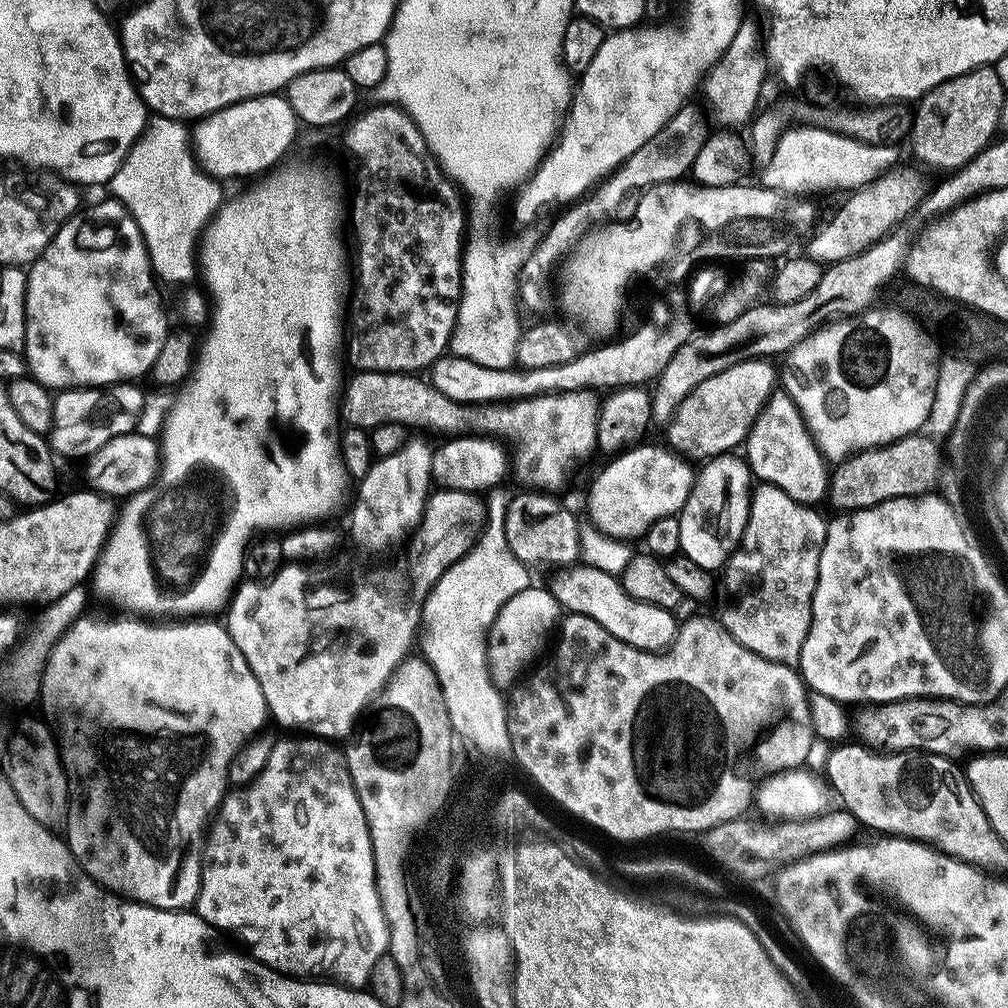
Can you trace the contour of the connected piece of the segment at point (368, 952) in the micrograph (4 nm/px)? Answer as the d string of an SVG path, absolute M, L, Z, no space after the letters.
M300 734L297 740L280 740L269 750L268 762L260 778L252 786L252 793L249 794L248 801L244 804L244 813L240 816L240 825L236 828L236 837L233 838L224 861L213 868L203 869L200 897L196 899L194 908L206 923L221 933L233 932L234 935L241 936L246 943L256 944L256 959L273 968L275 972L283 972L286 976L297 978L323 978L328 982L360 990L369 983L375 963L388 952L388 923L376 889L372 835L368 829L366 814L354 790L345 753L336 748L339 747L327 738Z

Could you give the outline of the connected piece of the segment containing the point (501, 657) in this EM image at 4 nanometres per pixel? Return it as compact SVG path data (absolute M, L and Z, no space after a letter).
M529 586L501 608L488 637L488 667L498 688L507 689L519 679L522 668L539 654L546 636L557 627L561 614L560 604L547 587Z

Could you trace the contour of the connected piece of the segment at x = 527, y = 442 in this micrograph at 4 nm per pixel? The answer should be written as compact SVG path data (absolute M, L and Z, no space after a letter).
M357 371L355 373L356 377L353 378L352 381L347 381L346 387L342 392L342 420L345 425L351 426L356 430L371 430L373 428L377 428L378 426L382 426L383 424L403 424L407 426L409 429L415 430L424 424L433 424L434 427L438 428L442 432L448 432L446 434L464 434L472 430L480 430L478 428L482 427L484 421L486 422L486 426L489 429L486 429L489 433L504 437L510 435L512 439L517 440L518 446L516 448L517 454L514 454L514 472L517 472L518 475L521 476L522 479L525 480L525 485L531 486L536 490L556 490L552 488L560 488L564 483L568 480L568 467L571 466L572 463L575 462L576 456L588 456L591 452L594 452L596 448L596 438L597 438L597 424L596 418L598 415L598 410L596 407L596 401L594 402L593 396L595 396L589 389L580 389L578 391L568 391L562 393L544 393L542 396L532 396L528 397L525 400L515 401L511 403L509 406L488 406L488 407L480 407L473 406L471 404L459 404L458 402L454 402L450 398L446 398L438 389L433 388L431 383L427 379L419 380L421 377L416 374L409 374L407 372L361 372Z

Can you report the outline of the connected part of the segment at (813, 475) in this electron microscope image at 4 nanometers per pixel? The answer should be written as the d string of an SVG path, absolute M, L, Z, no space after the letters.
M778 390L768 400L768 405L760 412L760 417L756 419L750 430L746 441L747 448L748 467L752 469L752 475L757 481L778 486L783 492L790 494L790 498L809 506L819 505L819 500L829 495L830 468L827 468L829 465L826 463L826 457L817 448L816 439L812 437L804 415L800 412L800 407L796 405L796 401L788 395L787 391Z

